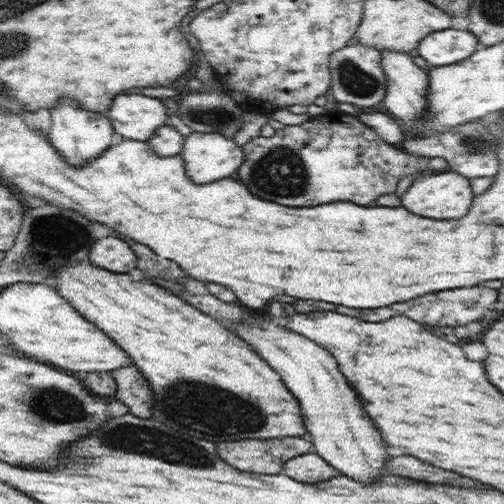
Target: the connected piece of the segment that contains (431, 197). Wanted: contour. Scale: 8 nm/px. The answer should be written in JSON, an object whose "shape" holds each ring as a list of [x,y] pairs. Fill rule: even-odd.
{"shape":[[[451,170],[434,172],[432,176],[420,176],[414,180],[414,184],[408,188],[408,192],[402,194],[402,206],[408,208],[414,214],[428,216],[428,218],[462,218],[470,206],[472,206],[472,188],[470,179],[458,172]]]}

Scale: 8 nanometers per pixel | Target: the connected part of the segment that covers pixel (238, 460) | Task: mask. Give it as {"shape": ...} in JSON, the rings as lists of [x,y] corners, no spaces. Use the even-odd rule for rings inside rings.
{"shape":[[[270,438],[270,440],[238,440],[218,444],[218,454],[230,466],[256,472],[278,474],[284,470],[284,462],[294,456],[306,454],[312,448],[310,438]]]}

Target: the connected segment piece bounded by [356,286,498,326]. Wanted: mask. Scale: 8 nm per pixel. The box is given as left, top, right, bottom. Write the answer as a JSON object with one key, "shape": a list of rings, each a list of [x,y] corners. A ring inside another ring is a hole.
{"shape":[[[472,286],[472,288],[458,288],[458,290],[442,290],[434,294],[426,294],[420,298],[414,298],[410,302],[398,302],[394,306],[382,306],[378,308],[368,308],[368,310],[356,310],[356,318],[360,320],[370,320],[370,322],[384,322],[392,316],[404,314],[416,322],[429,324],[430,326],[464,326],[468,322],[480,320],[486,310],[492,310],[498,300],[498,292],[488,288],[488,286]]]}

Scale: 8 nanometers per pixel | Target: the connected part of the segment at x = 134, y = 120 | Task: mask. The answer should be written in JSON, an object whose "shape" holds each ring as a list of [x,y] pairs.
{"shape":[[[121,93],[107,110],[112,128],[123,139],[147,141],[156,128],[168,124],[170,111],[156,98]]]}

